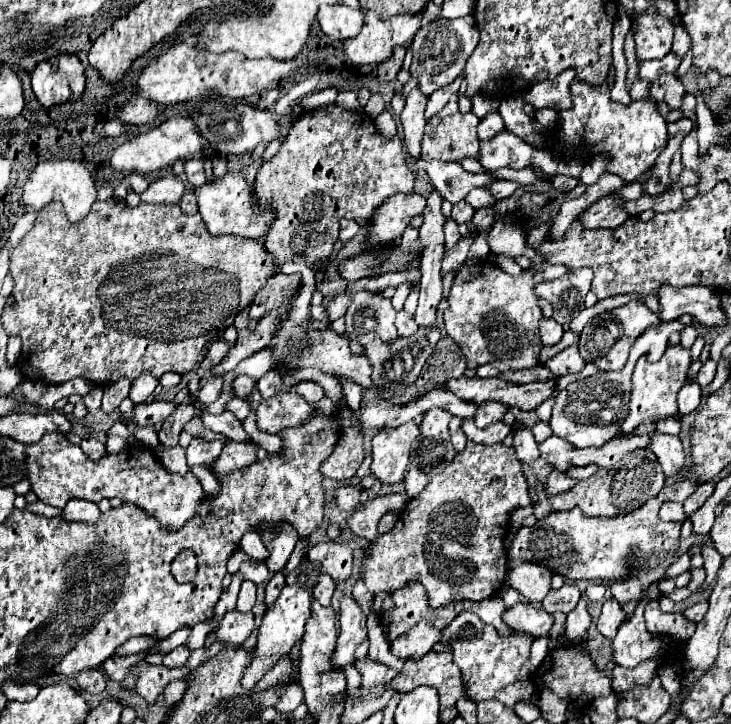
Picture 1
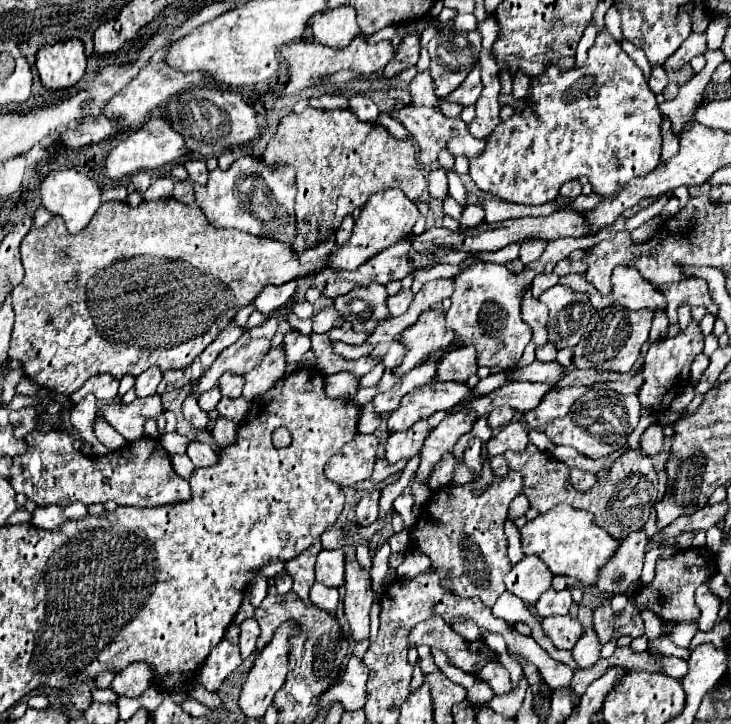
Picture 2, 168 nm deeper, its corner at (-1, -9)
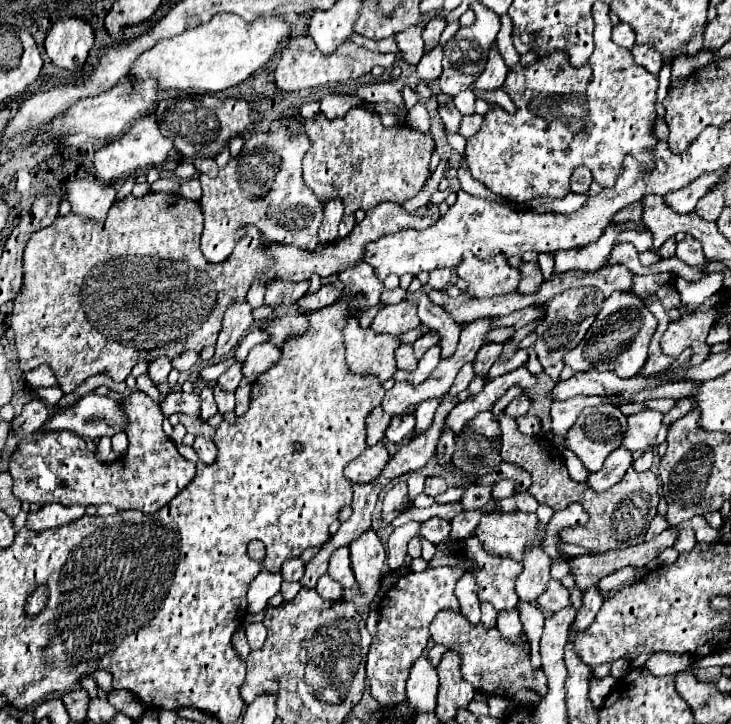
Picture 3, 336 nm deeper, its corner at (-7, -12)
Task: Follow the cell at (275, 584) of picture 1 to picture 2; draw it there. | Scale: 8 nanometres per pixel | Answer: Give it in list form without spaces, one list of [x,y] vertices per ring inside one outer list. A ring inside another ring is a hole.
[[[281,571],[281,573],[275,575],[275,589],[277,589],[279,595],[289,593],[291,591],[291,585],[293,585],[293,581],[291,581],[291,577],[285,571]]]

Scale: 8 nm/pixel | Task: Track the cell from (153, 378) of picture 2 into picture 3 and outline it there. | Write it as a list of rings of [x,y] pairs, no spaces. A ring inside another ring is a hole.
[[[153,360],[151,364],[149,364],[149,376],[151,376],[151,380],[155,382],[155,384],[159,384],[159,382],[165,382],[167,380],[167,376],[169,376],[169,372],[171,372],[171,362],[169,360]]]

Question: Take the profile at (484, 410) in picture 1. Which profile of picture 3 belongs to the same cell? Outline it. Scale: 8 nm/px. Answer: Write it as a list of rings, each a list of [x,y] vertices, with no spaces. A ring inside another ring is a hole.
[[[521,394],[521,396],[517,396],[517,398],[505,408],[505,412],[507,412],[511,418],[517,418],[517,416],[527,414],[529,408],[531,408],[531,404],[533,404],[531,396],[529,396],[529,394]]]

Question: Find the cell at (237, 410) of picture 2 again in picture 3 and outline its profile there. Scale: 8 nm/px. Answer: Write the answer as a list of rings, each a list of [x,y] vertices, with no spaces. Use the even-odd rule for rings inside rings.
[[[215,384],[215,402],[219,406],[219,412],[221,414],[227,414],[227,412],[233,412],[235,408],[235,394],[233,392],[221,392],[221,388]]]

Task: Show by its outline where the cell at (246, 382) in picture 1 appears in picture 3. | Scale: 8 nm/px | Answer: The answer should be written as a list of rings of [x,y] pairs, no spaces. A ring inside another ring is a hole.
[[[235,362],[233,366],[229,366],[229,368],[217,378],[217,384],[219,384],[221,390],[225,390],[225,392],[235,392],[237,384],[241,382],[241,378],[243,378],[243,374],[241,374],[241,364]]]

